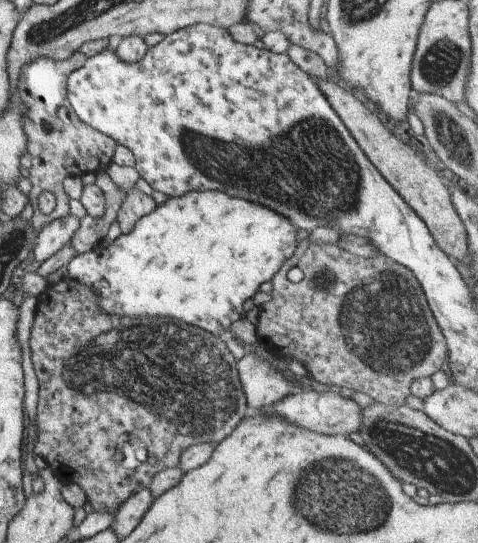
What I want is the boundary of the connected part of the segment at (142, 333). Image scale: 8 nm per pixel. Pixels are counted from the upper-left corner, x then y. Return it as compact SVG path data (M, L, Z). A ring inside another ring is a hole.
M69 276L64 277L58 282L51 282L46 285L46 289L37 296L37 306L35 307L35 314L33 317L33 322L30 328L29 342L30 348L30 359L32 360L33 370L38 382L38 397L36 404L36 438L34 444L34 454L40 456L46 463L47 468L56 476L56 478L61 482L61 484L77 484L81 490L83 490L83 494L86 498L85 502L89 502L93 512L97 513L109 513L112 511L113 513L119 508L120 504L125 500L125 496L129 496L131 493L137 492L138 490L145 489L146 486L150 483L150 480L153 478L155 473L162 471L163 469L170 469L178 466L178 458L180 452L187 447L199 444L199 443L210 443L216 444L220 440L223 440L234 428L235 425L245 416L248 415L248 406L246 405L246 400L238 379L238 374L236 371L236 361L233 359L231 353L227 349L227 346L224 343L223 338L221 336L212 335L210 332L203 330L202 328L187 324L183 321L178 321L177 319L167 320L165 317L117 317L110 316L109 313L103 315L100 313L98 306L96 304L96 292L91 287L86 287L82 285L80 282L71 281ZM137 340L139 340L139 390L137 390ZM153 394L159 394L159 398L163 398L163 400L155 400L157 402L157 406L153 406Z

